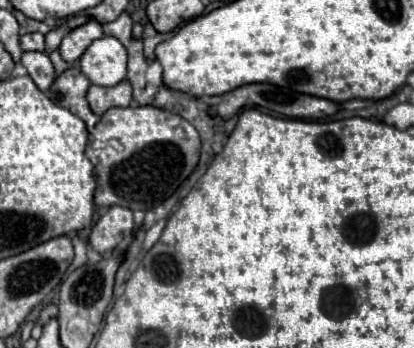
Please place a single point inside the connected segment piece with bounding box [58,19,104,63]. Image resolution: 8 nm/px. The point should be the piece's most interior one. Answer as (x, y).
(76, 42)

